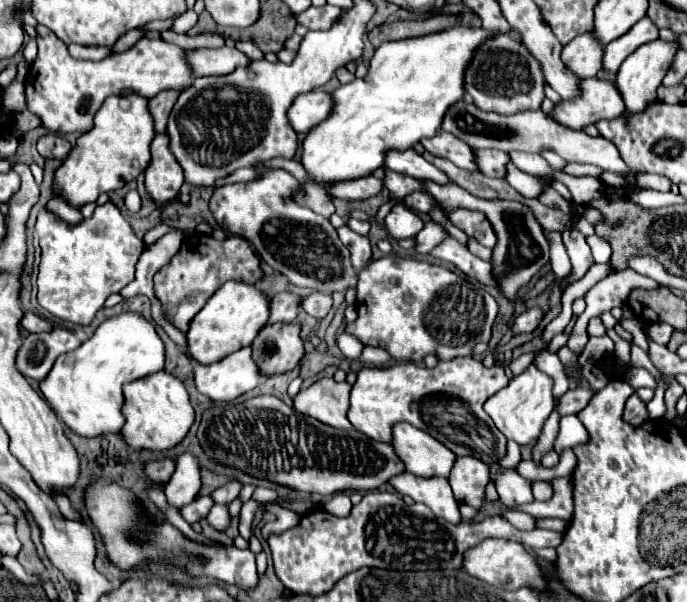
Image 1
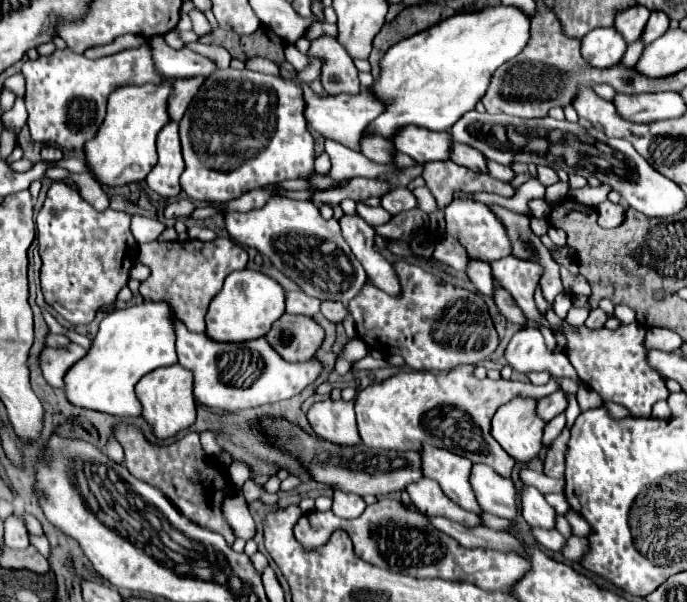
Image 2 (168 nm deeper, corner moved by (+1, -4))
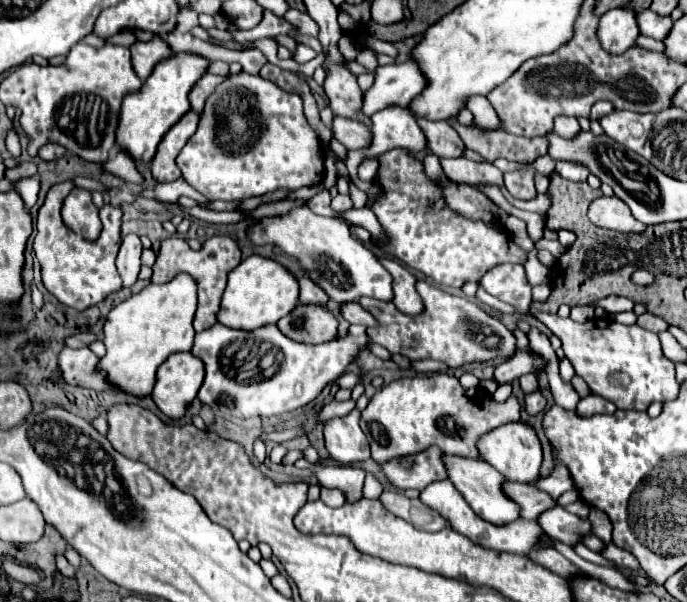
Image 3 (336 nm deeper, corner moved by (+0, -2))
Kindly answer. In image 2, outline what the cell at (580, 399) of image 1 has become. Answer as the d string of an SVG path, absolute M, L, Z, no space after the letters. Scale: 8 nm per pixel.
M559 390L555 394L549 394L545 398L539 400L539 406L537 406L537 414L549 422L551 418L555 418L557 414L563 414L565 412L565 406L567 406L567 398L565 398L565 392Z

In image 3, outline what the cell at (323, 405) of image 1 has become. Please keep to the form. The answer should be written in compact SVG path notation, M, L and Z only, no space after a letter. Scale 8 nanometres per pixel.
M360 410L324 424L324 438L330 456L340 464L354 464L370 458L370 444L360 428Z

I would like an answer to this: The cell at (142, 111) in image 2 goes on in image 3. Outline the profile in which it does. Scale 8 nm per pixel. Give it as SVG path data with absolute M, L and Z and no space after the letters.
M192 52L172 54L168 60L160 60L154 66L154 72L150 74L150 78L142 84L138 92L132 92L122 100L116 142L124 150L128 150L132 158L142 162L150 162L154 158L162 136L190 110L188 92L206 74L208 64L210 60Z

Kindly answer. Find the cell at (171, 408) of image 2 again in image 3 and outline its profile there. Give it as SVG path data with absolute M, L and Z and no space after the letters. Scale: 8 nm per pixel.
M174 352L158 370L158 382L152 390L152 398L156 402L156 406L168 416L168 418L182 418L188 404L196 398L200 386L204 380L204 364L202 360L194 358L192 352Z

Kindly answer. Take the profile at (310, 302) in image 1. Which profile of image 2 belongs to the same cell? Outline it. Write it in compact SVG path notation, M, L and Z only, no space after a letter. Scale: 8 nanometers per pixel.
M323 302L321 304L321 314L331 322L341 322L347 314L347 308L341 302Z

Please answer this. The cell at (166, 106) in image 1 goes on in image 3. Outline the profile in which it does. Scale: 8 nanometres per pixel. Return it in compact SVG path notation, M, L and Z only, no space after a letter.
M204 74L202 80L192 88L190 92L190 104L192 104L192 110L196 112L202 112L204 108L204 102L206 102L206 96L210 96L210 92L216 90L216 86L224 80L224 76L214 76L214 74Z

